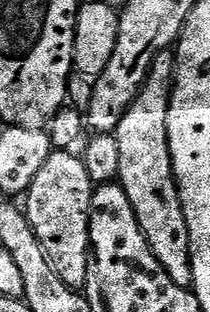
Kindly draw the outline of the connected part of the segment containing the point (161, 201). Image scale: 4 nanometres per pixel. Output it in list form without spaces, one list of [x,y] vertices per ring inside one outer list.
[[[172,50],[161,51],[149,70],[149,76],[141,87],[141,92],[127,109],[123,121],[116,129],[119,141],[119,173],[117,179],[121,188],[135,209],[135,217],[141,226],[143,237],[155,253],[159,265],[175,281],[175,285],[189,287],[189,234],[187,221],[183,217],[183,205],[177,192],[177,179],[173,175],[173,162],[169,152],[167,137],[167,113],[169,112],[169,93],[175,70],[175,55]]]

